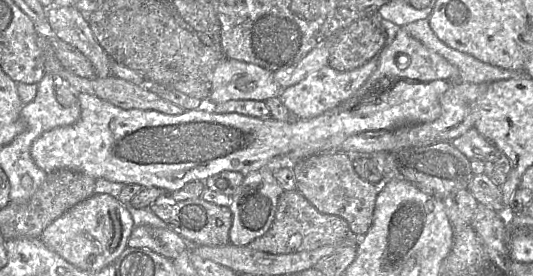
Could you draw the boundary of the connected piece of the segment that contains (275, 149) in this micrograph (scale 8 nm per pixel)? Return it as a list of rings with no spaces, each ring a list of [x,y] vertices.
[[[401,29],[395,39],[380,51],[377,68],[362,87],[349,99],[316,118],[278,121],[271,117],[256,118],[237,113],[217,114],[208,108],[170,115],[156,110],[122,109],[97,96],[79,93],[81,114],[78,121],[44,132],[32,143],[30,153],[35,164],[46,173],[70,169],[94,179],[103,178],[125,185],[139,184],[143,188],[157,187],[172,193],[189,182],[205,182],[208,177],[223,171],[236,171],[245,176],[263,167],[271,168],[272,159],[298,149],[307,150],[307,156],[324,153],[325,140],[334,136],[348,137],[434,121],[441,114],[441,95],[461,83],[463,78],[457,67]]]

